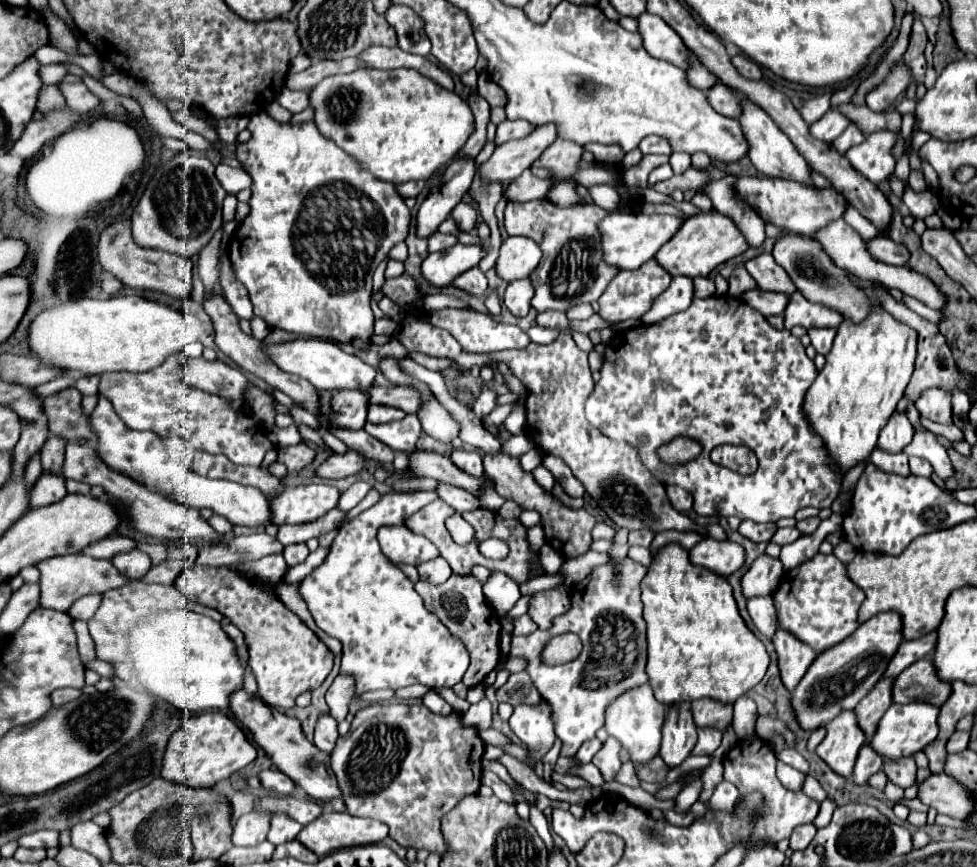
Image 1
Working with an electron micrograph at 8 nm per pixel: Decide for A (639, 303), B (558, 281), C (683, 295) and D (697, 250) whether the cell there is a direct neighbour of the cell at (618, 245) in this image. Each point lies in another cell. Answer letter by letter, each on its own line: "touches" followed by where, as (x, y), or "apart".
A: touches (638, 267)
B: touches (602, 245)
C: apart
D: touches (670, 239)

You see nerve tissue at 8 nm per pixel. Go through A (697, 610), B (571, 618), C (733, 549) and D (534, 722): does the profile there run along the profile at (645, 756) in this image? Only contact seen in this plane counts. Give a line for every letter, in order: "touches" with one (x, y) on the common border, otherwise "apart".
A: touches (655, 696)
B: touches (617, 699)
C: apart
D: apart

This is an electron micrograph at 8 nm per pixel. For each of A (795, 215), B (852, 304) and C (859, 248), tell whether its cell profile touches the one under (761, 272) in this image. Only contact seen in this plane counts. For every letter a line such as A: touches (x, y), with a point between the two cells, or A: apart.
A: apart
B: touches (785, 271)
C: apart

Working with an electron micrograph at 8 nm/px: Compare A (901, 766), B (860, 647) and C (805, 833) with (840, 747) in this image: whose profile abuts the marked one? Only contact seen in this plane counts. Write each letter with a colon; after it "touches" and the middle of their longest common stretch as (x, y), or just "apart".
A: apart
B: touches (837, 716)
C: apart

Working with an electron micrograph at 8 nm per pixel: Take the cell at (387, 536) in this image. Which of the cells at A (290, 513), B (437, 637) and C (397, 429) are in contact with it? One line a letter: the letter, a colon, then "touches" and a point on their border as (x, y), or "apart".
A: apart
B: touches (379, 544)
C: apart

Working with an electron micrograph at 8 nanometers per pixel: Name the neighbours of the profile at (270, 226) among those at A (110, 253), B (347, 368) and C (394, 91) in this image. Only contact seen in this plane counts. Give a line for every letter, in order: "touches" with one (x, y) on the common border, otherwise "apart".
A: apart
B: touches (315, 335)
C: touches (352, 155)

